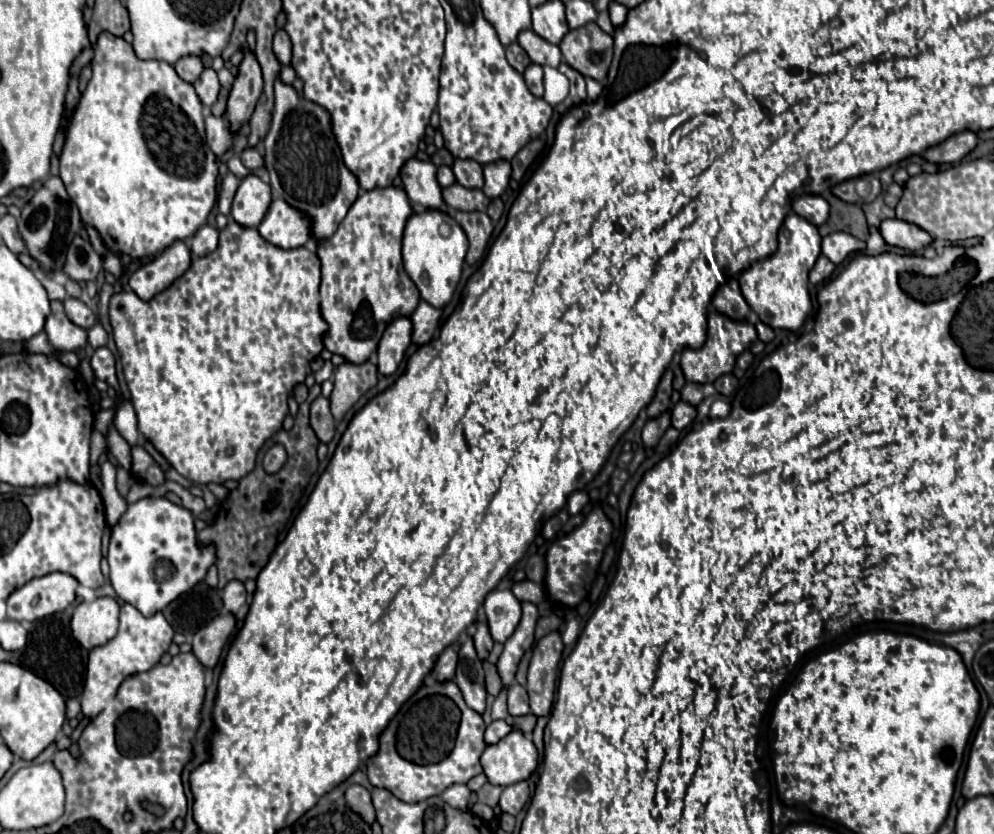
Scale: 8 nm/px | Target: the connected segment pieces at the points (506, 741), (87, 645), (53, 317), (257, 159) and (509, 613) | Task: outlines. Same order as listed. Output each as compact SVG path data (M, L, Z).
M512 731L496 745L488 745L480 763L492 785L506 787L530 777L538 765L538 751L520 731Z
M112 597L76 605L70 623L76 641L88 651L108 643L118 631L118 611L120 607Z
M52 301L50 305L52 305L52 313L46 321L44 331L48 333L52 347L56 347L58 351L62 351L62 349L64 351L74 351L78 347L84 347L86 341L88 341L88 331L80 329L78 325L74 325L66 317L60 301Z
M244 149L242 155L240 155L240 159L242 159L242 163L244 163L250 171L254 171L254 169L258 169L258 167L264 165L264 159L262 159L262 155L260 155L256 149Z
M494 589L486 595L484 611L492 639L504 643L520 623L520 601L510 589Z

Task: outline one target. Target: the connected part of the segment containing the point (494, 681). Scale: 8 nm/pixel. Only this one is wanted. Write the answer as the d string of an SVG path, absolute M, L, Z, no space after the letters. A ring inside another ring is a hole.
M484 663L484 671L486 671L486 689L488 689L488 693L490 695L498 695L500 693L500 689L504 687L502 685L502 681L500 681L500 675L498 675L498 669L496 669L496 665L492 665L492 663Z

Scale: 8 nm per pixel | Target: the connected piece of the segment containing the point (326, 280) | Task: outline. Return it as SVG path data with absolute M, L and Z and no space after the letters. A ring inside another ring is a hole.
M384 187L372 189L368 193L358 195L354 205L348 209L344 221L338 231L316 245L316 255L322 267L320 281L320 313L328 325L324 333L324 347L330 353L342 355L348 363L364 363L376 351L378 341L386 329L386 325L398 317L410 317L416 305L420 303L420 291L414 281L408 277L402 265L402 233L406 221L414 215L414 209L408 201L408 195L402 187Z

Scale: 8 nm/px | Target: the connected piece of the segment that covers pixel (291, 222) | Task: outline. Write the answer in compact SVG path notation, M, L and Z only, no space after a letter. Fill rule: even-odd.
M274 199L258 225L258 233L280 249L294 249L310 243L310 221L284 199Z

